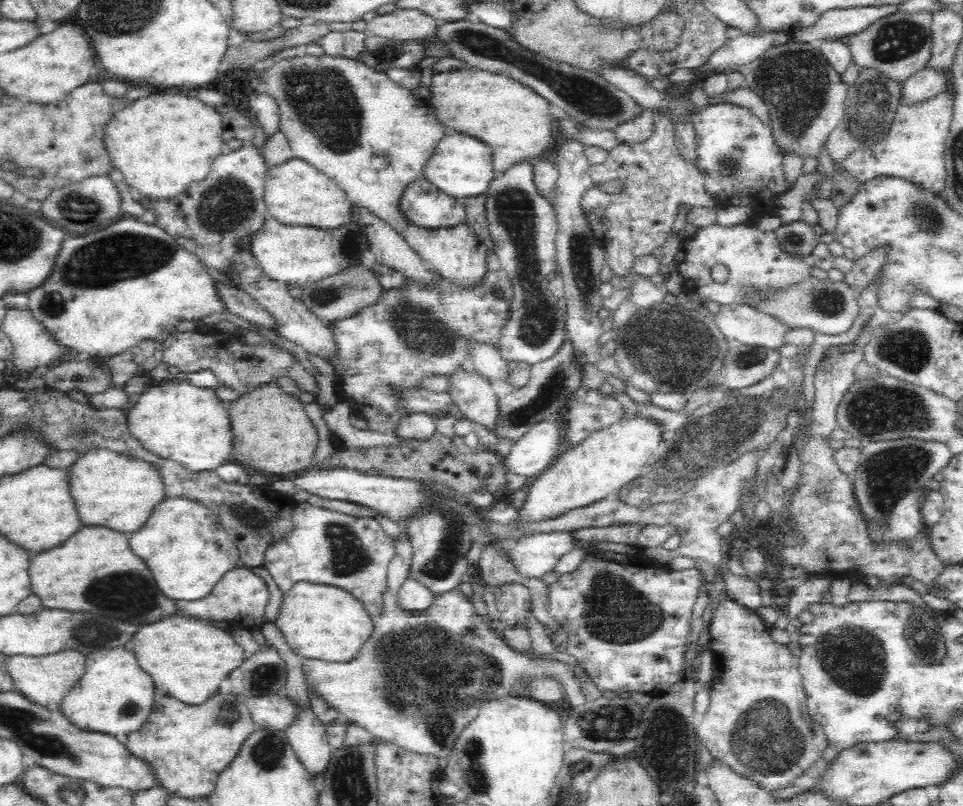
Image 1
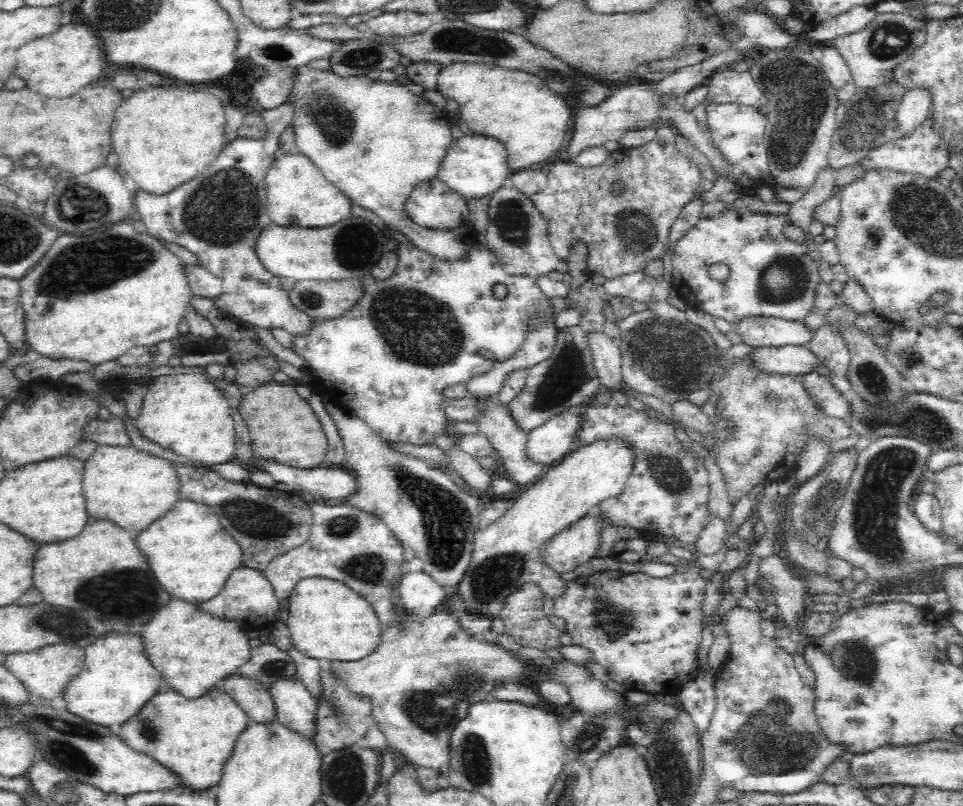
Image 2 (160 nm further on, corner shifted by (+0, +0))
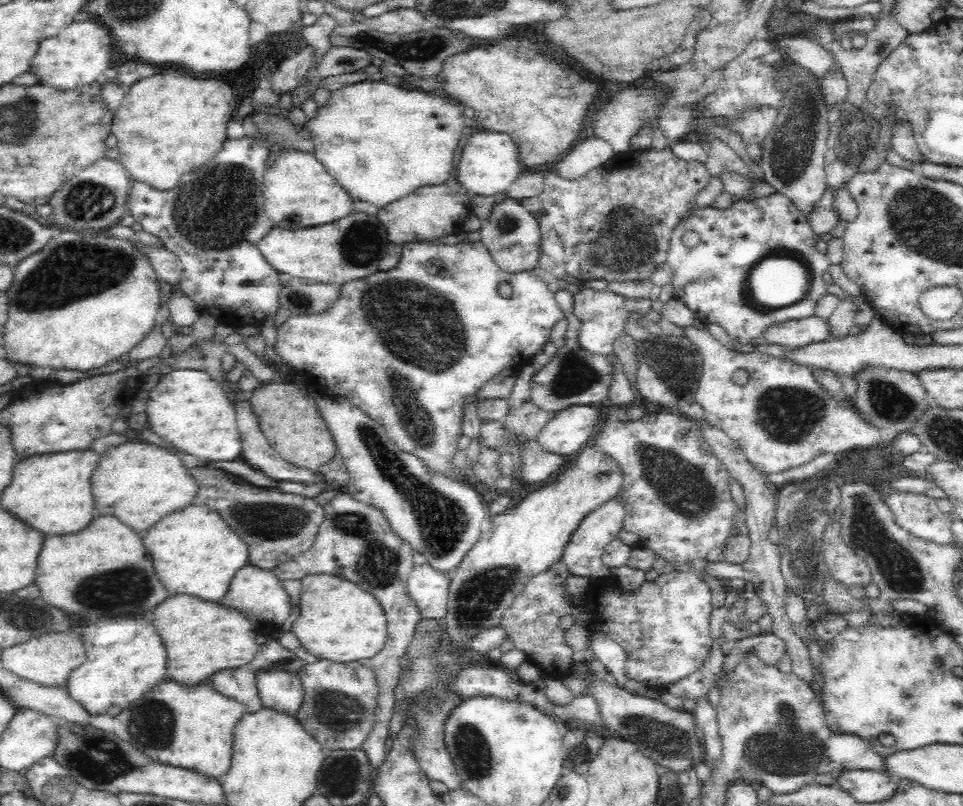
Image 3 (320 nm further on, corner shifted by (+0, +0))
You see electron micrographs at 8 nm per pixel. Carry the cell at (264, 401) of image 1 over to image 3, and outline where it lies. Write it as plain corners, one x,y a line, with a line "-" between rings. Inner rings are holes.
276,378
261,383
247,397
249,408
257,419
257,426
285,462
318,472
324,462
334,458
337,446
333,436
321,412
318,412
315,400
307,392
296,388
292,382

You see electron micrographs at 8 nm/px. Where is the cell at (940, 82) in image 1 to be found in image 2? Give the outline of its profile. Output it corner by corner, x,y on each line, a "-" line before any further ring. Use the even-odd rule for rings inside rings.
926,87
906,89
898,106
896,121
901,134
910,132
916,125
931,116
932,93

